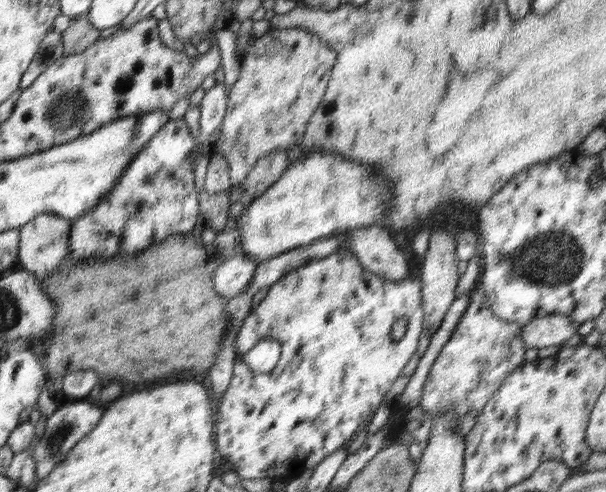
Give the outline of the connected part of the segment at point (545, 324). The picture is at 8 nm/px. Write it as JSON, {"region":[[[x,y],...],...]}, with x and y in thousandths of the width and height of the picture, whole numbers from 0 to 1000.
{"region":[[[934,640],[884,644],[863,663],[861,687],[871,709],[927,701],[954,675],[955,661]]]}

